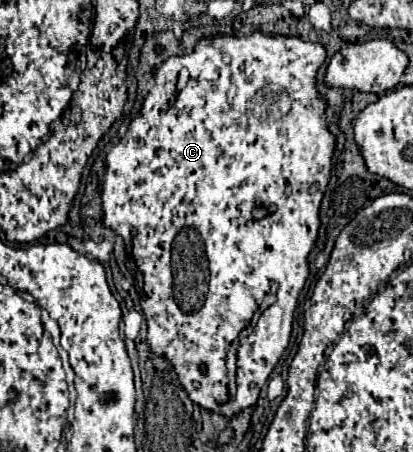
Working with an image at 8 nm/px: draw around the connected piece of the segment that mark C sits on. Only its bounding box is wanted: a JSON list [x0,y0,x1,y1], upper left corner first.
[100,30,336,420]

